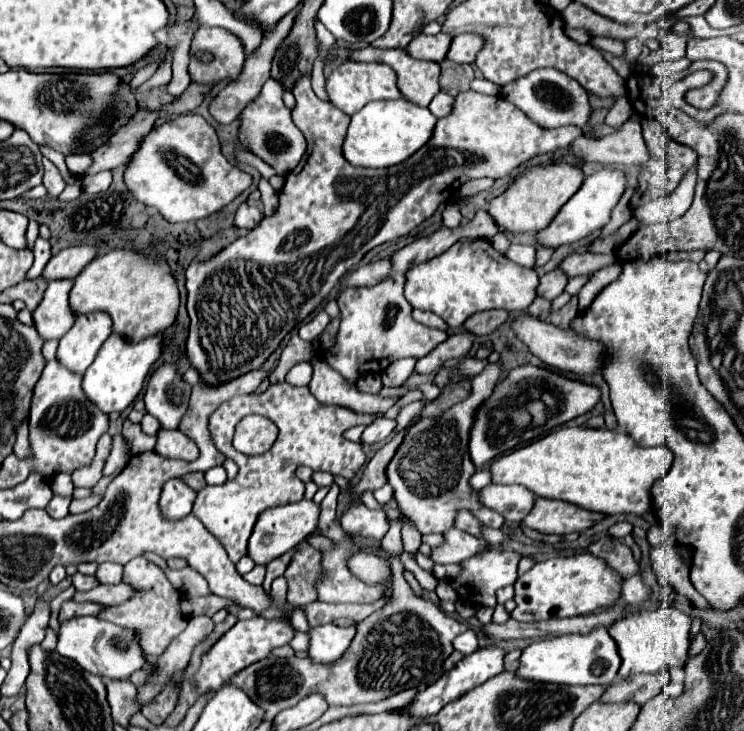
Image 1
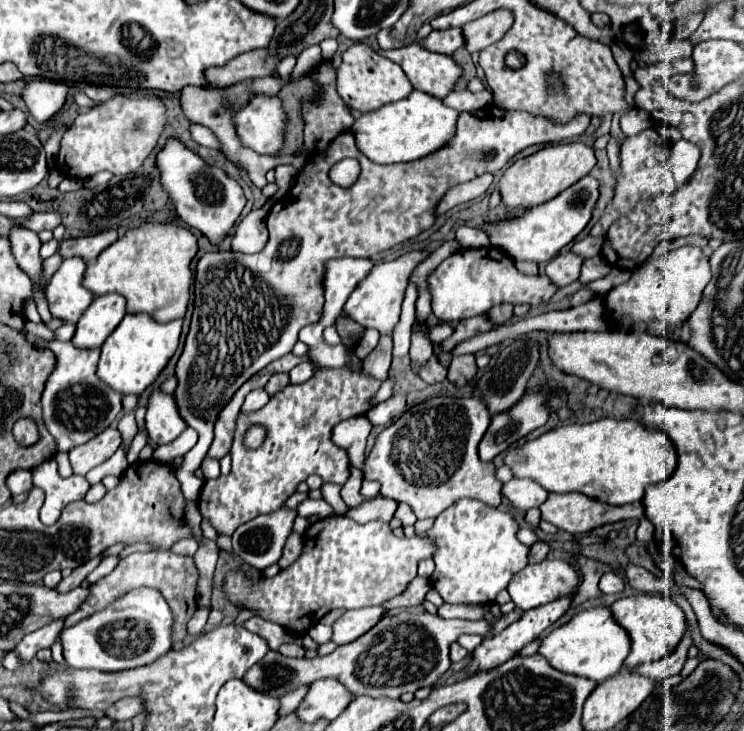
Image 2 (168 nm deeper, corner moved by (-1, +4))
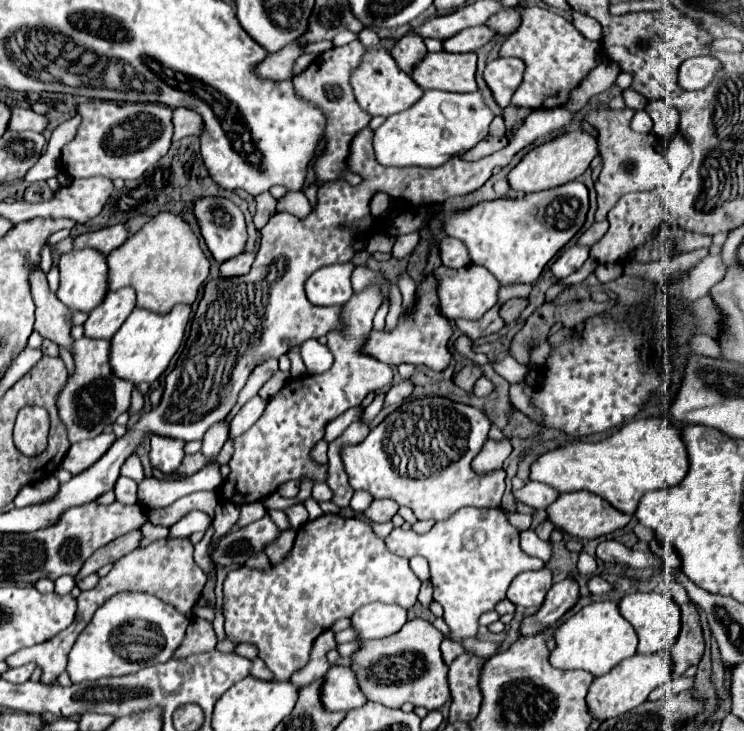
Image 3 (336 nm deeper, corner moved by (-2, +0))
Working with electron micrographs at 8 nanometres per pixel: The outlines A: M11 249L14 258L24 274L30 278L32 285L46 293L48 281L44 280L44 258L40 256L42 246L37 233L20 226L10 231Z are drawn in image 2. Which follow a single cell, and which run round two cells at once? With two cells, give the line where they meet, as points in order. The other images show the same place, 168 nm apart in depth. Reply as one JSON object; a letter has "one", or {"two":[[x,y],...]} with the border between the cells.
{"A":"one"}

